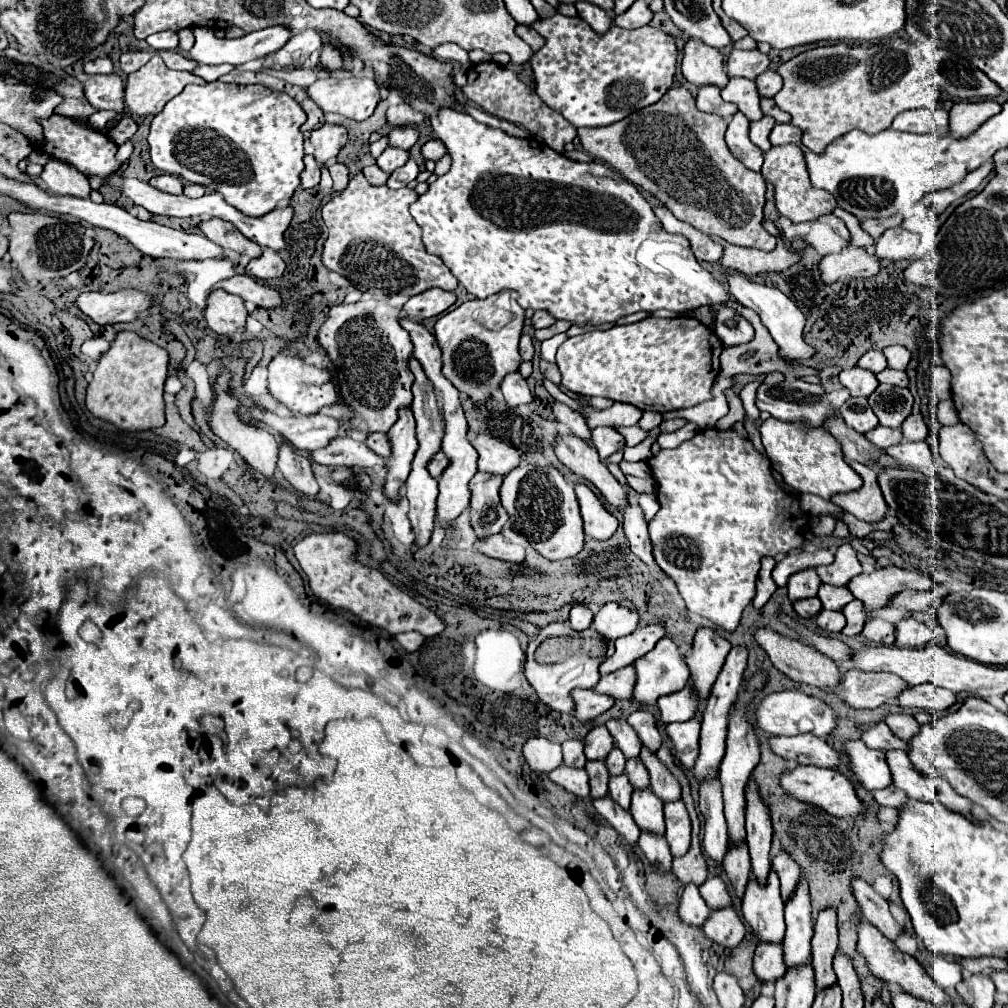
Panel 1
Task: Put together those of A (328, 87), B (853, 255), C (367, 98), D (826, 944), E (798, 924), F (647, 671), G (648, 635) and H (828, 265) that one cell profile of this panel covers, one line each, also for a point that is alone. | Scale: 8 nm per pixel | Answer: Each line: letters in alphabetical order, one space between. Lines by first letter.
A C
B H
D
E
F
G

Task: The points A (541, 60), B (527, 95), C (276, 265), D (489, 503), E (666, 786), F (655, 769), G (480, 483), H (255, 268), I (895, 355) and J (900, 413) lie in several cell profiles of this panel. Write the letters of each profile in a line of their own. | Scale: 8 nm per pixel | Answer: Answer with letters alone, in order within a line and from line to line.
A
B
C H
D G
E F
I
J

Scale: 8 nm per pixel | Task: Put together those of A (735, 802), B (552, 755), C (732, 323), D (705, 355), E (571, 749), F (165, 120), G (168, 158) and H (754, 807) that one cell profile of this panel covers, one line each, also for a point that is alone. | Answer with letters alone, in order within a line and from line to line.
A
B
C
D
E
F G
H

